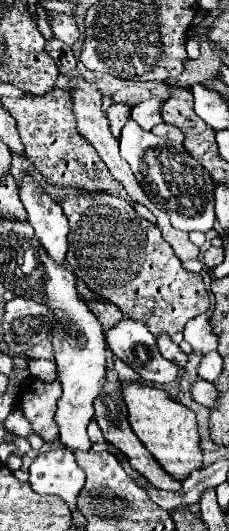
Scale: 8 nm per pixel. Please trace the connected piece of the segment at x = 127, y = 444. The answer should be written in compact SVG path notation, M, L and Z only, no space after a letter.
M106 382L106 384L104 384L102 394L100 394L100 396L96 398L96 402L94 402L94 410L96 410L94 420L96 420L98 426L102 428L106 442L110 442L110 444L114 444L118 450L122 450L122 452L128 456L128 460L130 460L130 464L132 464L134 470L138 470L140 474L144 474L144 476L148 478L148 482L150 482L152 486L160 488L160 490L172 490L172 492L182 490L182 482L176 480L174 476L168 476L168 472L154 460L154 456L144 448L144 444L142 444L142 442L138 440L138 436L132 432L132 428L130 428L130 424L128 424L128 418L126 418L126 404L124 404L124 400L122 400L120 382Z

